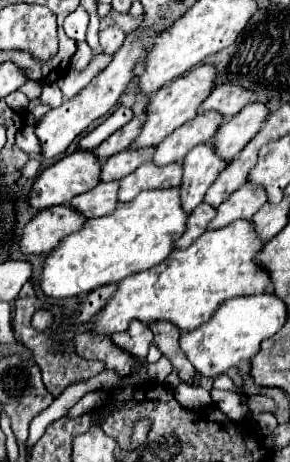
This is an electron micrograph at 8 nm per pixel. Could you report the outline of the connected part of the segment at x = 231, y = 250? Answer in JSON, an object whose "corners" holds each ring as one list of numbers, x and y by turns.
{"corners":[[237,220,227,228,203,232,189,248,171,252,163,264,117,284,117,292,93,318,91,334,111,338,115,332,127,330,131,320,139,320,147,326,167,320,183,332,205,324,221,302,235,296,261,294,271,286,267,272,255,262,255,254,263,244,265,242,255,236,255,226,249,220]]}

